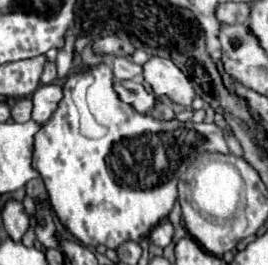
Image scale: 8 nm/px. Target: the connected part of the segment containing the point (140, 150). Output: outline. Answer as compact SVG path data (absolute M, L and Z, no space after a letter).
M98 63L86 73L96 75L96 91L100 91L98 123L106 127L102 139L88 139L78 131L78 107L72 99L72 89L78 75L64 83L64 97L48 123L34 135L32 167L40 173L52 209L60 223L84 245L106 245L116 249L124 241L138 241L148 235L174 207L178 197L178 175L196 159L198 153L218 151L228 153L224 135L214 123L192 121L158 121L152 115L134 111L122 103L112 87L112 69L108 63Z

